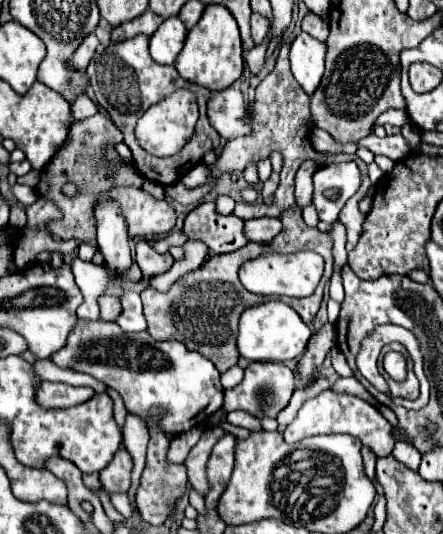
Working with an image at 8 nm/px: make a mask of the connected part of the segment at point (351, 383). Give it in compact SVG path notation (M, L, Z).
M340 377L331 389L338 393L356 395L356 397L368 401L370 405L378 405L378 407L380 407L380 403L378 403L378 401L364 389L364 387L362 387L362 383L360 383L356 377Z

